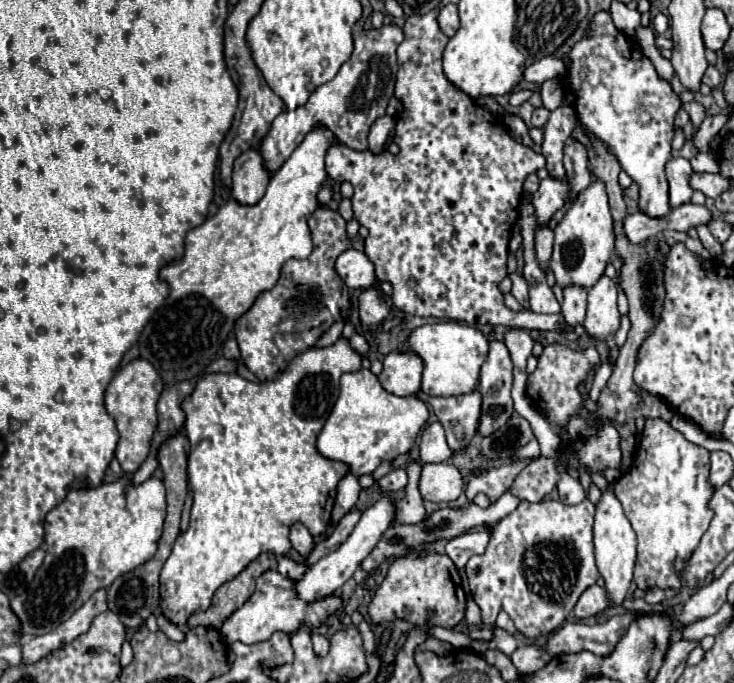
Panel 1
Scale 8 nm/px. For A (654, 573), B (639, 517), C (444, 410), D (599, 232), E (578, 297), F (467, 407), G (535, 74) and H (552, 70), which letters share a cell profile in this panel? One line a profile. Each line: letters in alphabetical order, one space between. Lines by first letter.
A B
C F
D
E
G H

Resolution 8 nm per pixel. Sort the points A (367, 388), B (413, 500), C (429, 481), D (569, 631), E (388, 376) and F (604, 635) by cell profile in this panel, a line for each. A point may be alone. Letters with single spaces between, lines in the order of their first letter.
A
B
C
D F
E

